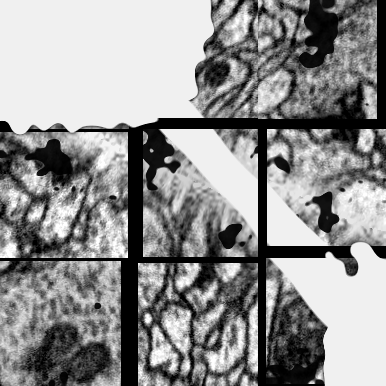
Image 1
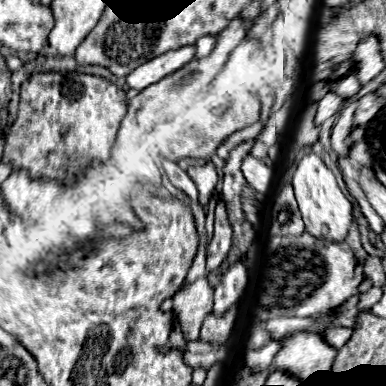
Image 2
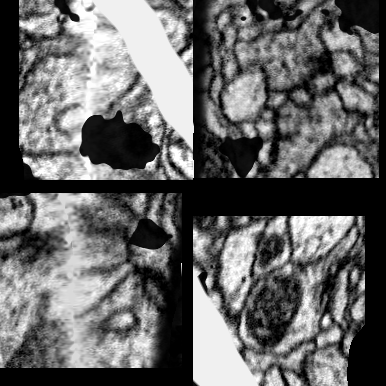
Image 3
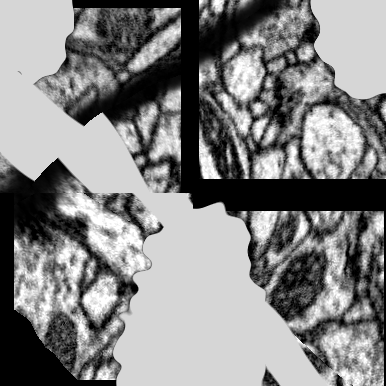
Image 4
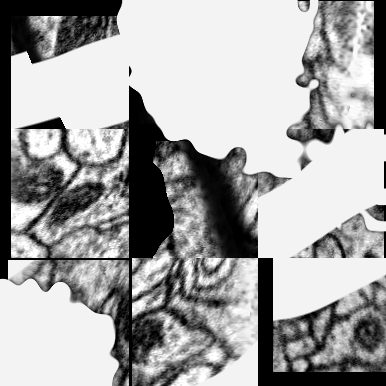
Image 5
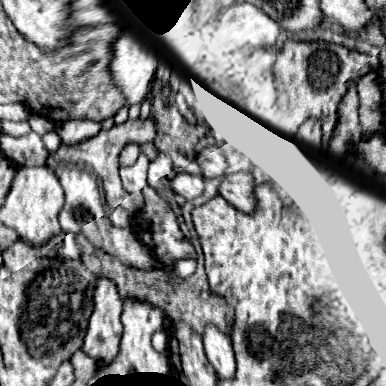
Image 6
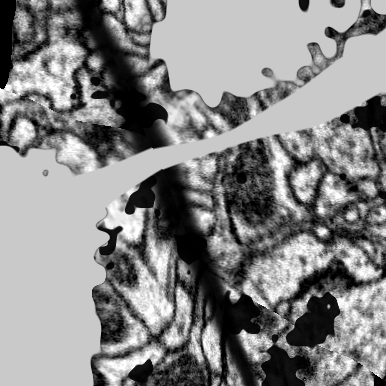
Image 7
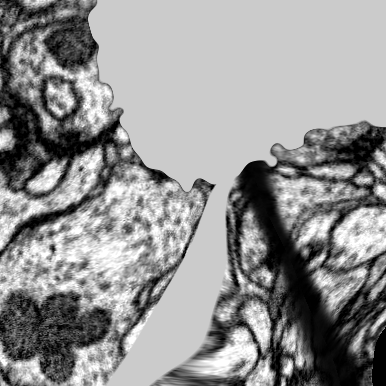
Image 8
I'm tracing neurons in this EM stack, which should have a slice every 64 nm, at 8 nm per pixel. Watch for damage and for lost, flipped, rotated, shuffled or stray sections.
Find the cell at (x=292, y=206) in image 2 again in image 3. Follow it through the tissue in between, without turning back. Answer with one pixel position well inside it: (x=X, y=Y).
(x=274, y=252)

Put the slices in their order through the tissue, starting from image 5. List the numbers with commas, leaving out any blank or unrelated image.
5, 7, 4, 3, 2, 1, 8, 6

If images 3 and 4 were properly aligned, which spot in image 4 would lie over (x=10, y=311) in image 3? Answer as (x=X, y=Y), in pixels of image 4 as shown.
(x=27, y=293)

